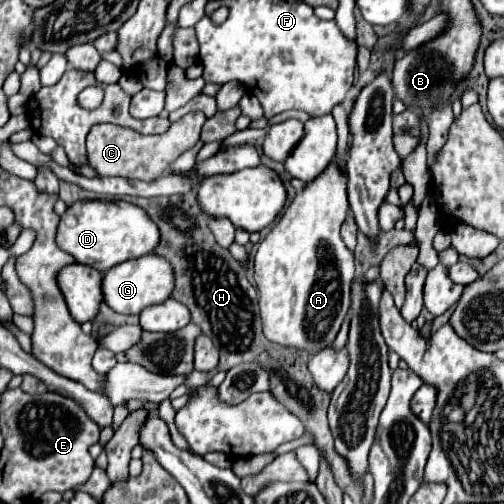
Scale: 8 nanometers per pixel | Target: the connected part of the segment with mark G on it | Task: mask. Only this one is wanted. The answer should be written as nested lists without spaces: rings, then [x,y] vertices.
[[[154,253],[116,265],[114,269],[106,271],[102,277],[104,303],[112,307],[116,313],[124,313],[124,315],[140,315],[144,307],[156,305],[168,299],[172,289],[174,289],[174,273],[170,269],[170,263]]]

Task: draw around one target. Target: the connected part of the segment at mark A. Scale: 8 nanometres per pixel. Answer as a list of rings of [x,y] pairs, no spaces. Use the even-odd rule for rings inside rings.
[[[332,159],[326,173],[296,193],[256,251],[254,279],[260,293],[264,335],[278,345],[318,353],[336,339],[348,313],[354,255],[340,237],[340,227],[350,209],[346,181],[346,171]]]

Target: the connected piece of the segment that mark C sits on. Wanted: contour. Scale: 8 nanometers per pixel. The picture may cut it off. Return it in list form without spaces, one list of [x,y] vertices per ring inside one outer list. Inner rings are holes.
[[[188,113],[180,121],[172,123],[172,127],[162,135],[140,135],[132,129],[122,129],[116,125],[98,125],[88,133],[86,139],[86,157],[88,165],[100,177],[126,177],[140,181],[154,181],[160,177],[170,163],[174,163],[186,149],[190,149],[198,139],[202,125],[206,121],[204,113]]]

